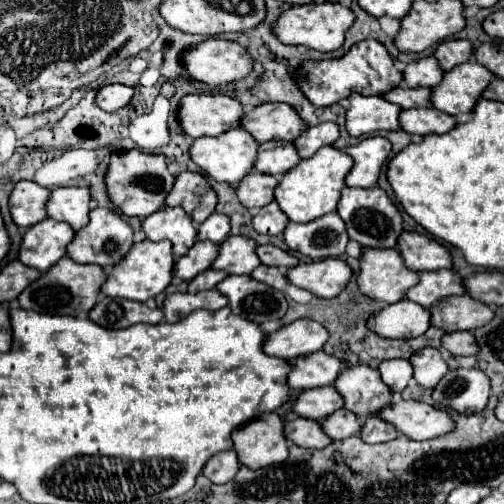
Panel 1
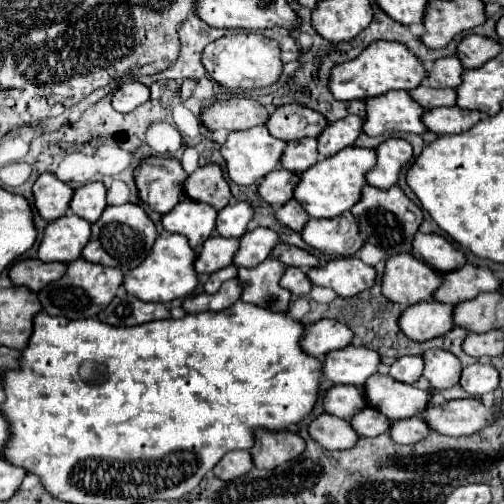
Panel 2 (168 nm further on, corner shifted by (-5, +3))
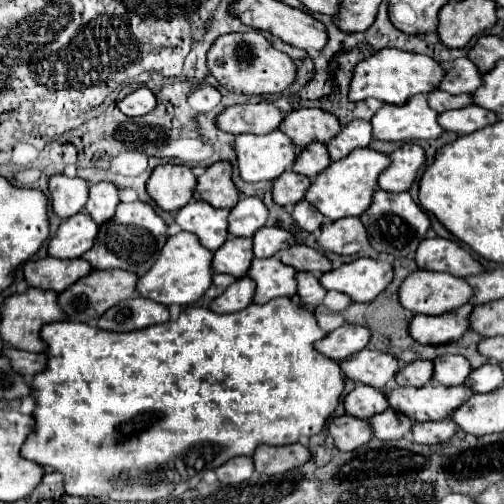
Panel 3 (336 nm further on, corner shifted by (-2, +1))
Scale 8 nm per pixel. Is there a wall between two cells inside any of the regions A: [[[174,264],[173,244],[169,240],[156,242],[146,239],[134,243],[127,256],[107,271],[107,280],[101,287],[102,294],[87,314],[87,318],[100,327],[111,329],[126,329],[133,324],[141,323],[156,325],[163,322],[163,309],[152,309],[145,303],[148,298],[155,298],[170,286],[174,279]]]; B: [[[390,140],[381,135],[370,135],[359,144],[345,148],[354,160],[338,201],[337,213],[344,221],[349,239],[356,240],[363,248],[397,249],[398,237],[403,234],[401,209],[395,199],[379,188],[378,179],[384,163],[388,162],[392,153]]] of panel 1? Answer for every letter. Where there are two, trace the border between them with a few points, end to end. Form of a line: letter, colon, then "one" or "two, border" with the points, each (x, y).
A: two, border (102, 294), (124, 297), (144, 303)
B: two, border (376, 184), (374, 187), (369, 188), (347, 187)

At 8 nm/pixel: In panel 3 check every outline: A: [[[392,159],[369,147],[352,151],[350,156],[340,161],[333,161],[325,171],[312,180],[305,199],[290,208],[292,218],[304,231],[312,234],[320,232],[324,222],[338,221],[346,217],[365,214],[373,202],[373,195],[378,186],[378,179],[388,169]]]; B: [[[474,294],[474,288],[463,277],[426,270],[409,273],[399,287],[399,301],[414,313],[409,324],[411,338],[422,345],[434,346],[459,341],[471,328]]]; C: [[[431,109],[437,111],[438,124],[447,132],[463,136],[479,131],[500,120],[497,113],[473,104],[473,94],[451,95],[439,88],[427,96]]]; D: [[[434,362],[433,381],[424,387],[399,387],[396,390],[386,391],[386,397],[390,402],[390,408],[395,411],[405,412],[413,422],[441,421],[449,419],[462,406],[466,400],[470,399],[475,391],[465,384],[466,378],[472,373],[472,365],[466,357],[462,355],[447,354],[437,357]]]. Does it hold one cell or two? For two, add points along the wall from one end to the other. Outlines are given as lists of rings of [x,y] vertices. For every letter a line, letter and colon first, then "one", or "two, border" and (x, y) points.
A: two, border (305, 197), (316, 209), (328, 220)
B: two, border (471, 303), (442, 314), (414, 314)
C: two, border (472, 104), (461, 108), (445, 110), (439, 114)
D: two, border (434, 382), (436, 381), (447, 386), (464, 384)

